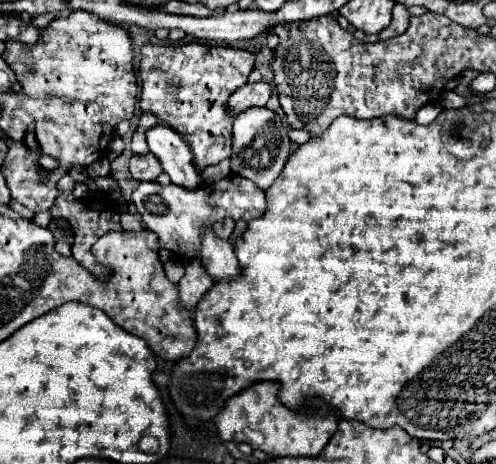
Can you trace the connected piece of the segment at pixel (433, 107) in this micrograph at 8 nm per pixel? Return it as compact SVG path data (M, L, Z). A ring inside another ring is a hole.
M424 104L416 112L416 120L414 122L418 122L418 124L430 124L440 112L442 112L442 106L440 104Z

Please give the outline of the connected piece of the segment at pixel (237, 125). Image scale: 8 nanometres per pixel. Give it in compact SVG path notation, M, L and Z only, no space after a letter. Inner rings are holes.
M248 108L234 118L232 136L234 136L232 172L252 180L262 190L272 186L272 182L280 176L280 172L290 156L292 142L288 138L288 128L286 128L284 120L268 108Z

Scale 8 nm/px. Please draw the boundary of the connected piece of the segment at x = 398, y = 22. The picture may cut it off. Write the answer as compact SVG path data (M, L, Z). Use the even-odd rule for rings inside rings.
M396 4L394 6L394 12L392 12L392 22L390 26L386 26L382 32L380 32L380 40L388 40L396 34L402 34L406 28L408 28L408 20L410 20L410 12L406 6L400 6Z

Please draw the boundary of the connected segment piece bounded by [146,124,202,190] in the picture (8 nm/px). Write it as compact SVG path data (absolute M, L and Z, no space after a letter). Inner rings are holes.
M156 124L148 128L146 140L148 140L150 152L162 162L162 168L170 176L172 184L178 184L190 190L202 184L200 172L196 172L192 162L190 146L170 126Z

